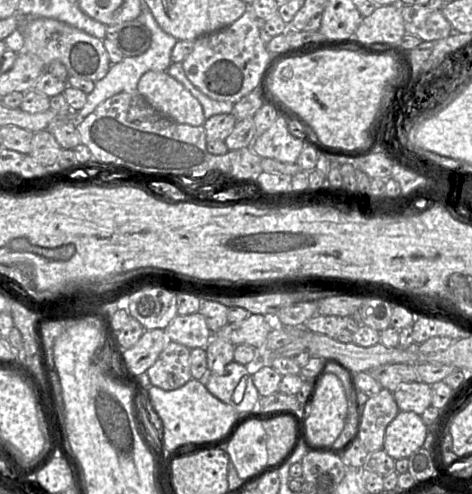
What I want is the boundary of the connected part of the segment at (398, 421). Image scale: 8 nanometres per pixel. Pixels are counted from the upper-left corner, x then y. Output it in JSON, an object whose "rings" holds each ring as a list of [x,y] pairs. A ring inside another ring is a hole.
{"rings":[[[399,411],[385,431],[383,450],[394,460],[409,458],[423,447],[428,426],[421,415],[413,411]]]}

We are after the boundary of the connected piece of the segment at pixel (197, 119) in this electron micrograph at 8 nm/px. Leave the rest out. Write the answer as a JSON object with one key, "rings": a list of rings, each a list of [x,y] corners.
{"rings":[[[146,72],[138,82],[137,92],[155,110],[177,123],[195,127],[205,123],[200,102],[167,72]]]}

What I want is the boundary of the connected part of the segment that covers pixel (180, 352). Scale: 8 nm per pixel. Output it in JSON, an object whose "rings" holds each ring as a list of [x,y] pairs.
{"rings":[[[168,341],[155,363],[146,371],[152,386],[171,391],[192,379],[191,350],[174,341]]]}

